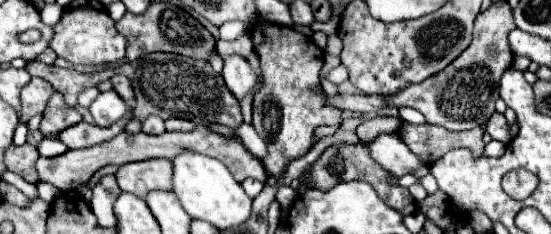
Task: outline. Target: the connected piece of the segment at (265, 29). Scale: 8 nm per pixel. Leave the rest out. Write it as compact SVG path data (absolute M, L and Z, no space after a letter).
M253 24L249 32L265 78L263 88L253 100L253 128L267 144L267 156L263 158L265 168L279 180L293 160L305 156L315 146L315 128L337 124L341 110L329 106L325 96L315 92L323 66L323 50L319 50L311 38L279 24Z

